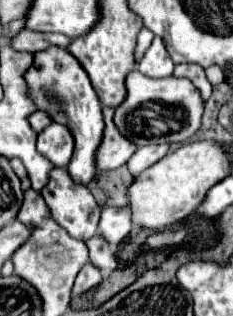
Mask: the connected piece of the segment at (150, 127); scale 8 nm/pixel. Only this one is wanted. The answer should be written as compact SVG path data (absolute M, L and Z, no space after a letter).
M131 71L127 75L127 99L115 109L115 125L119 131L131 139L137 147L143 145L173 145L187 143L201 127L205 111L205 101L201 93L187 77L165 77L151 79L141 75L139 71Z

